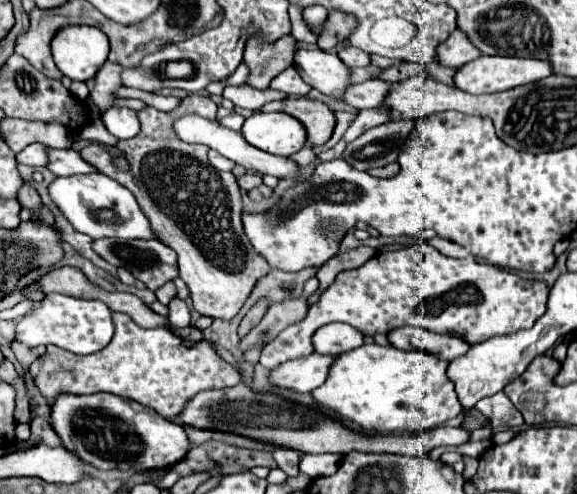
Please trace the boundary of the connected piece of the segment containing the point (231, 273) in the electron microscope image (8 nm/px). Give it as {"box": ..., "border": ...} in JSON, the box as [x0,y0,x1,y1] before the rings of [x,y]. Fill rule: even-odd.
{"box":[80,95,270,319],"border":[[[202,95],[184,97],[182,105],[170,113],[162,113],[154,107],[138,111],[142,123],[140,133],[116,145],[130,161],[130,171],[126,173],[116,169],[112,165],[112,155],[98,145],[82,149],[80,155],[94,169],[134,193],[158,241],[176,251],[180,279],[190,287],[194,309],[214,319],[232,319],[248,299],[256,281],[264,277],[270,267],[266,259],[254,251],[244,233],[242,197],[236,177],[210,165],[206,145],[184,143],[174,131],[174,121],[178,117],[200,115],[216,121],[216,111],[218,105]],[[144,149],[152,149],[152,153]]]}

